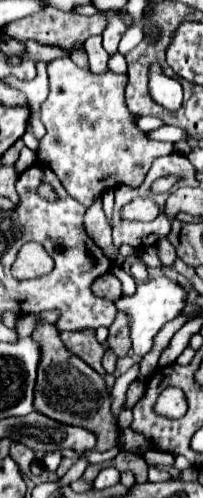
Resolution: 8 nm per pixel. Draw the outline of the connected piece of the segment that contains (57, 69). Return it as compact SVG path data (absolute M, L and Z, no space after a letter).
M69 57L51 61L47 65L47 75L49 75L49 97L41 105L41 123L45 125L47 135L39 141L37 157L43 165L55 171L67 193L85 207L89 207L93 199L101 195L105 189L117 185L131 185L131 187L141 185L153 159L175 151L173 143L151 141L145 137L143 131L135 127L135 115L127 111L123 99L123 91L127 85L125 75L117 75L111 71L103 75L93 75L89 69L77 67Z

